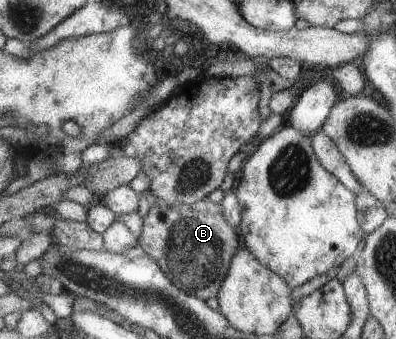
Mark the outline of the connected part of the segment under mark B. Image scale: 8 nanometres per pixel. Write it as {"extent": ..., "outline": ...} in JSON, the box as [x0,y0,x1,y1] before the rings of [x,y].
{"extent":[138,198,243,302],"outline":[[[151,198],[138,241],[179,289],[200,297],[204,302],[218,297],[236,249],[243,244],[237,227],[225,221],[223,207],[209,199],[199,200],[193,205],[173,205],[164,199]]]}

